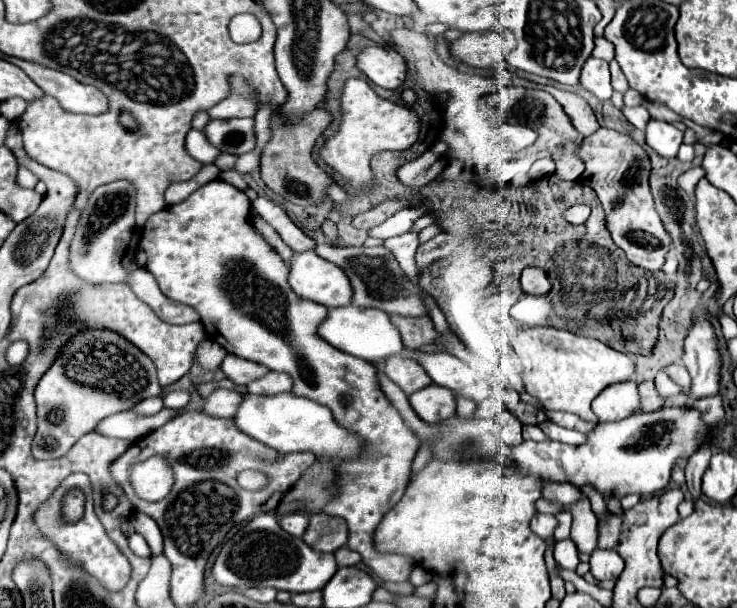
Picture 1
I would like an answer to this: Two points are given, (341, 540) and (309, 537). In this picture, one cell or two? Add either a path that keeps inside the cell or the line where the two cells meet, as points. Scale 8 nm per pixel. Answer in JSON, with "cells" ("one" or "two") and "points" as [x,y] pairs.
{"cells":"one","points":[[325,530]]}

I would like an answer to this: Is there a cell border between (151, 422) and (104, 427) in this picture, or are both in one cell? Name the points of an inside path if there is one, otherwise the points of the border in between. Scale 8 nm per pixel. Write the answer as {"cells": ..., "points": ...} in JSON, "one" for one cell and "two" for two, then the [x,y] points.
{"cells":"one","points":[[127,425]]}

